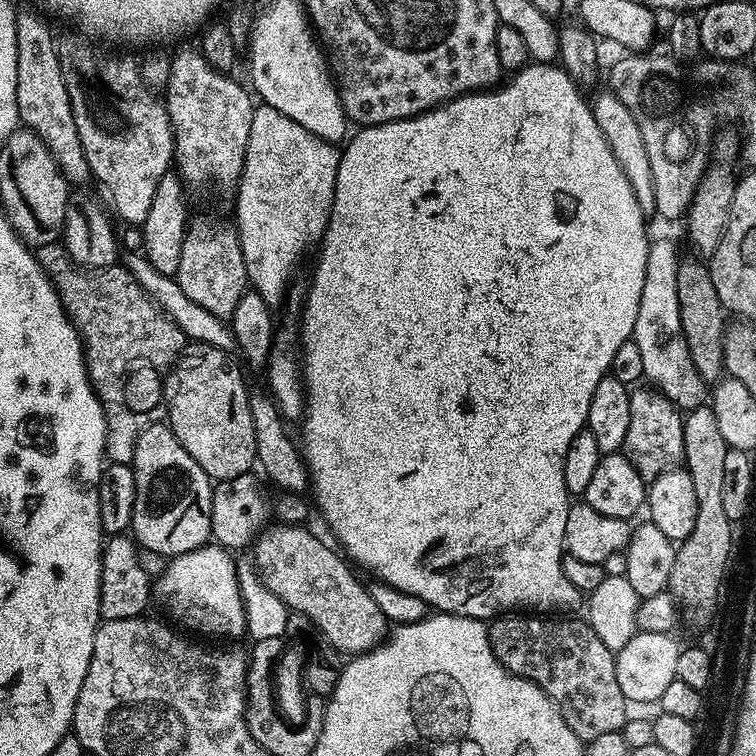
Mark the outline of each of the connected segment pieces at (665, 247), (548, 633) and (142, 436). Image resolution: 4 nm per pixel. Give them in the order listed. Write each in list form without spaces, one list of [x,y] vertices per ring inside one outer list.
[[[653,239],[649,243],[646,278],[642,282],[642,298],[632,335],[642,354],[647,383],[670,398],[677,408],[691,410],[705,403],[706,381],[698,374],[686,346],[682,318],[679,317],[677,265],[676,248],[670,241]]]
[[[504,614],[487,625],[494,658],[505,671],[527,680],[550,698],[553,707],[581,741],[598,734],[619,732],[630,718],[629,701],[618,686],[614,652],[603,644],[590,623],[572,618],[541,618],[532,614]]]
[[[153,422],[143,428],[138,434],[132,463],[130,465],[134,476],[134,510],[132,511],[131,529],[135,532],[137,545],[148,552],[157,552],[163,558],[181,556],[195,548],[203,548],[212,540],[212,490],[213,481],[204,473],[202,466],[186,454],[182,442],[172,433],[164,422]]]

